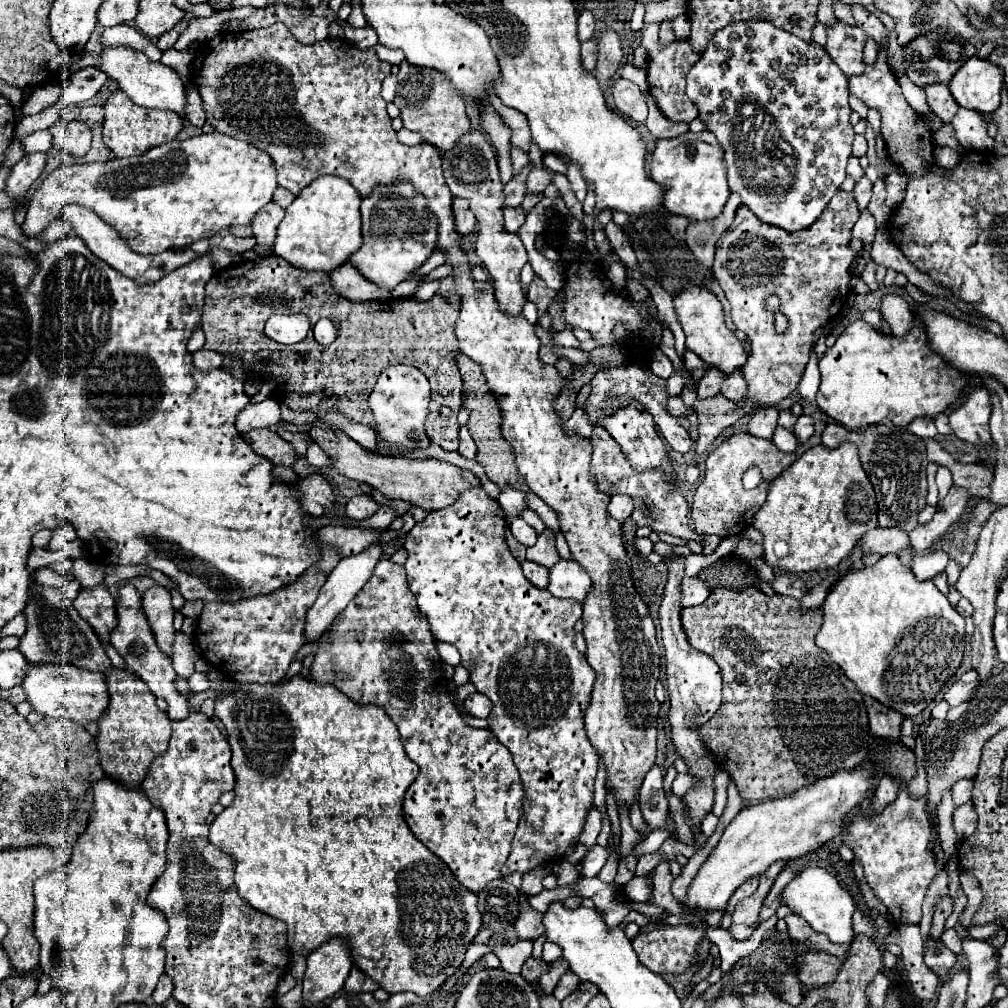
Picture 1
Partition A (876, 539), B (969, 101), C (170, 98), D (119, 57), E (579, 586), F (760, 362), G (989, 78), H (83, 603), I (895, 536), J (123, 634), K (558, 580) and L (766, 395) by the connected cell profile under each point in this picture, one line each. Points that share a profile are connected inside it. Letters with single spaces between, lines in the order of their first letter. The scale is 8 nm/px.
A I
B G
C D
E K
F L
H
J

